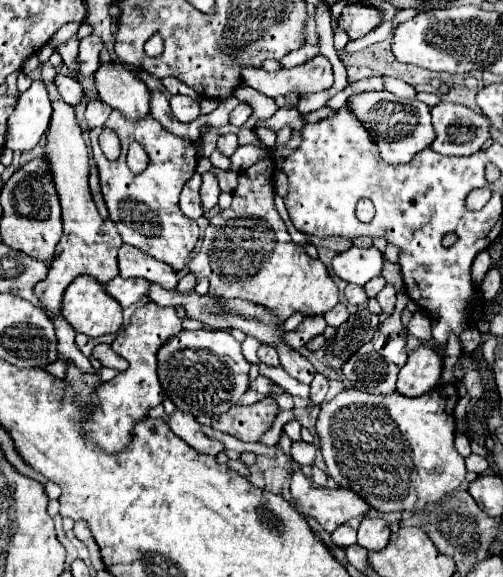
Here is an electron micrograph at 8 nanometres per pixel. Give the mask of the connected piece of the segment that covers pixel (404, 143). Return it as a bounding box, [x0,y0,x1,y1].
[346,90,436,164]

